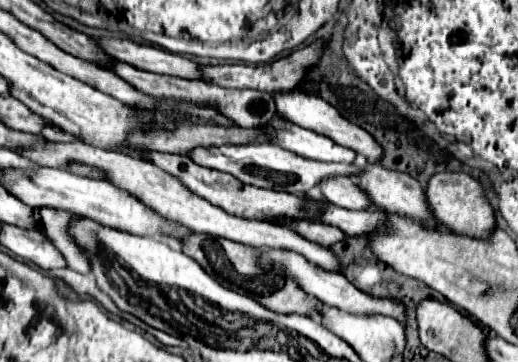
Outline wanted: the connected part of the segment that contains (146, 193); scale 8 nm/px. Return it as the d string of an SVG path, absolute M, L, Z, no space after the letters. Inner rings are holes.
M42 140L42 148L34 148L34 152L26 152L22 156L30 158L30 160L38 160L38 164L48 166L48 168L52 168L52 166L60 168L62 164L66 164L66 160L82 160L82 164L90 164L90 166L98 166L98 168L106 170L110 182L114 182L120 188L126 188L128 192L134 192L134 196L138 196L140 200L146 200L146 204L150 204L150 208L162 212L162 216L170 216L170 220L182 220L182 224L190 224L190 228L194 228L194 232L228 238L232 242L254 246L254 248L292 248L296 252L302 252L308 260L314 260L314 264L318 264L320 268L338 272L338 262L328 248L308 242L306 238L298 236L296 232L290 232L288 228L282 228L282 226L276 226L276 224L270 224L264 220L248 220L248 218L232 216L232 214L224 212L222 208L212 206L210 202L202 200L200 196L190 194L190 190L182 188L182 184L178 184L178 180L174 180L172 176L166 176L166 172L158 172L158 168L154 168L154 164L146 164L146 162L130 158L126 154L116 154L116 152L94 148L94 146L90 148L88 144L54 144L48 140Z

